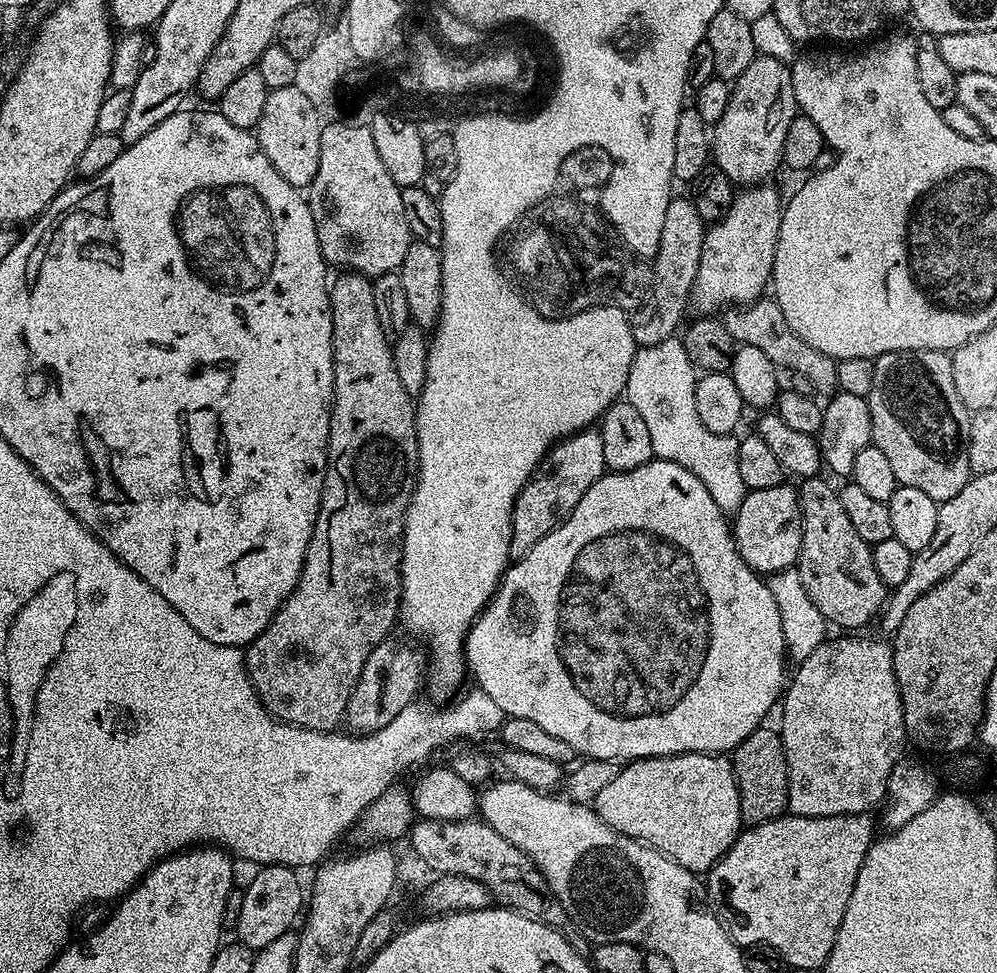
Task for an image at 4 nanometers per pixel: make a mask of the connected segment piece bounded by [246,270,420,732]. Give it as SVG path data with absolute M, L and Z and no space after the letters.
M344 270L339 273L341 276L331 281L330 295L332 297L332 361L336 363L334 366L334 390L332 391L332 421L330 422L330 434L328 435L328 468L324 471L324 493L320 499L320 509L318 510L318 518L314 526L314 534L310 538L310 546L306 550L306 558L304 565L300 571L300 581L296 584L296 589L291 592L288 599L279 608L272 620L266 626L266 630L262 630L262 634L258 634L258 638L247 645L246 663L248 666L248 677L256 691L256 697L264 704L264 709L271 716L278 720L284 721L285 724L296 724L300 728L309 728L315 732L331 732L339 729L342 721L345 719L350 696L354 690L354 686L358 682L358 678L362 674L362 666L366 666L366 658L370 658L370 654L374 650L374 646L378 646L383 640L389 639L392 623L397 623L400 614L400 545L404 538L404 511L408 508L408 503L412 497L412 492L416 489L416 473L420 471L420 459L418 458L418 438L416 437L416 406L414 398L404 389L402 381L398 378L398 370L394 370L394 358L392 357L392 344L388 333L382 330L382 322L378 322L378 310L374 306L374 290L372 289L372 280L363 276L360 272Z

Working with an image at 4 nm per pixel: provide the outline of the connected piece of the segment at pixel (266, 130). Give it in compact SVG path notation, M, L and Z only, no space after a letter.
M295 87L271 89L266 98L266 106L262 110L262 118L257 122L254 135L260 143L260 151L266 154L270 166L290 182L298 190L307 189L318 174L318 158L322 150L322 112Z

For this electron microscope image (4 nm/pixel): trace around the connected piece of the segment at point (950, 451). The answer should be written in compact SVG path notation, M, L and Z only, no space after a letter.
M906 350L887 352L875 357L874 390L870 390L866 399L870 406L872 443L878 450L882 450L882 455L890 462L897 485L914 486L914 490L923 490L938 502L954 498L966 486L973 477L968 453L972 418L954 386L952 358L949 353Z

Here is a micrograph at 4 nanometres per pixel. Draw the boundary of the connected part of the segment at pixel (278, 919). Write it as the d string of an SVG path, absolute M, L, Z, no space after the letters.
M269 864L257 872L260 873L249 882L248 888L243 889L242 910L234 929L235 939L253 950L270 946L270 942L289 935L293 931L292 923L301 919L306 904L306 888L296 877L299 876L297 869L287 868L284 864Z

